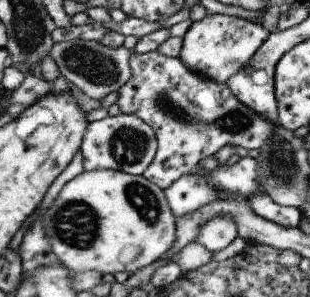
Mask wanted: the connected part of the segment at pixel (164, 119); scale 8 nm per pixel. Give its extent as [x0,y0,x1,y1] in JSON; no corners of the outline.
[118,50,277,189]

